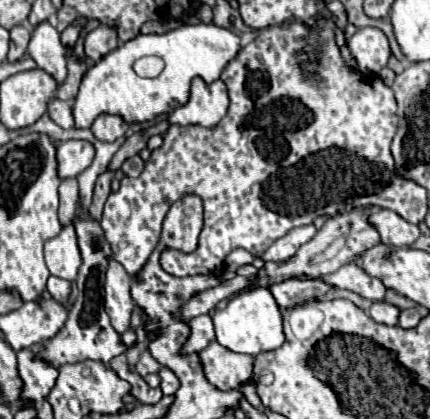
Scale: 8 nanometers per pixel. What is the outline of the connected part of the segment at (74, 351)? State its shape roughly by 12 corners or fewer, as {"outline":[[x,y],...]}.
{"outline":[[74,220],[82,266],[64,328],[38,358],[50,366],[126,352],[104,310],[110,244]]}

